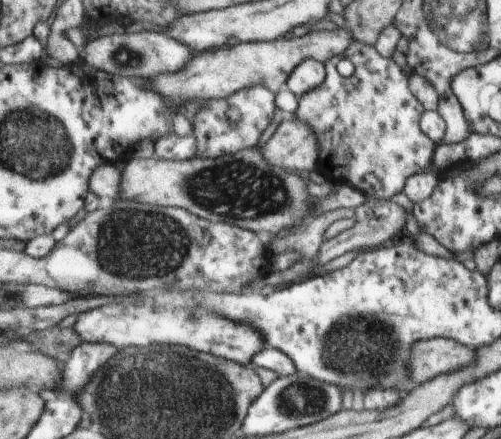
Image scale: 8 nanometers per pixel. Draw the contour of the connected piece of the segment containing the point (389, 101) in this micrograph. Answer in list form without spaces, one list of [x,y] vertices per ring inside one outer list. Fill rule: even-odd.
[[[354,40],[341,56],[333,57],[325,65],[324,81],[299,98],[294,117],[308,124],[317,135],[317,171],[329,182],[348,184],[363,192],[367,197],[389,200],[392,195],[402,192],[410,176],[429,169],[436,154],[437,144],[421,129],[422,105],[409,85],[409,77],[392,58],[382,57],[371,45]],[[342,59],[349,59],[355,67],[351,77],[343,77],[336,70]]]

